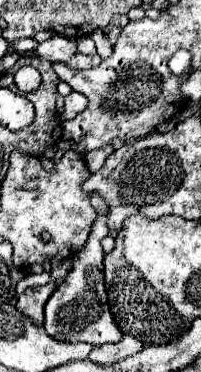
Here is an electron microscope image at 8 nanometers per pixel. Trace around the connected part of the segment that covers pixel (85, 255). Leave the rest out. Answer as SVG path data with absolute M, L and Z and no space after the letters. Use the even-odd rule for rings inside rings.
M98 191L90 193L90 203L96 209L98 219L92 225L86 245L74 255L72 271L66 275L64 283L60 283L56 291L50 295L50 299L46 301L44 325L48 335L54 335L54 339L62 339L62 341L82 341L94 345L118 343L124 337L124 333L120 331L114 315L110 313L108 293L104 287L104 265L102 265L104 251L102 251L101 241L110 231L106 225L108 203Z

